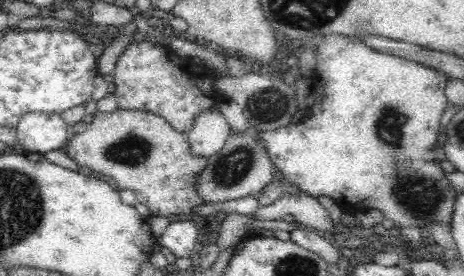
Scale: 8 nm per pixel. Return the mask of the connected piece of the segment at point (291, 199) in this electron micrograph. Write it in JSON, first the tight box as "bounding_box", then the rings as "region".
{"bounding_box":[255,192,333,235],"region":[[[303,192],[287,193],[281,195],[271,205],[260,205],[255,215],[256,219],[261,221],[275,221],[275,219],[283,219],[284,215],[293,215],[306,229],[318,230],[325,235],[333,232],[331,213],[319,204],[317,198]]]}

